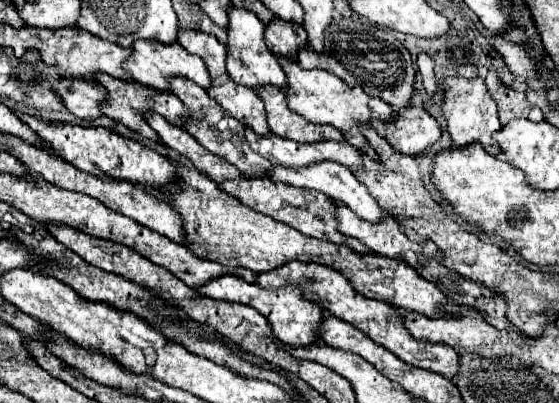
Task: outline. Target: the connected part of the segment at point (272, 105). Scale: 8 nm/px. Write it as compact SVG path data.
M268 85L266 89L260 89L258 95L266 103L266 119L268 127L274 135L280 135L284 139L296 141L296 143L322 143L322 141L338 141L344 143L346 139L338 129L332 129L328 125L314 125L294 113L286 103L286 93L282 89L274 89Z

